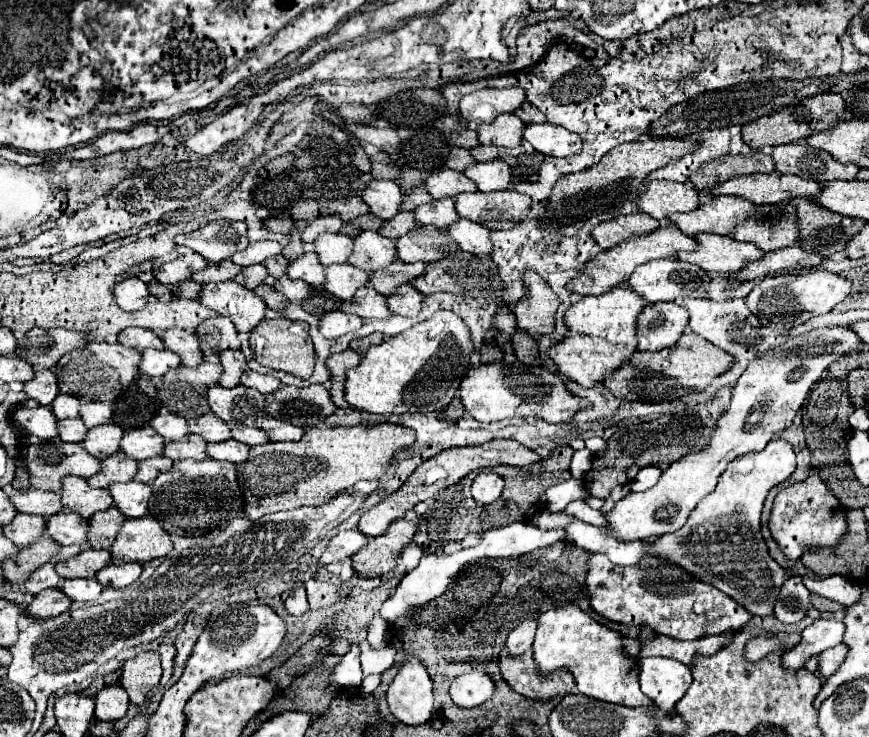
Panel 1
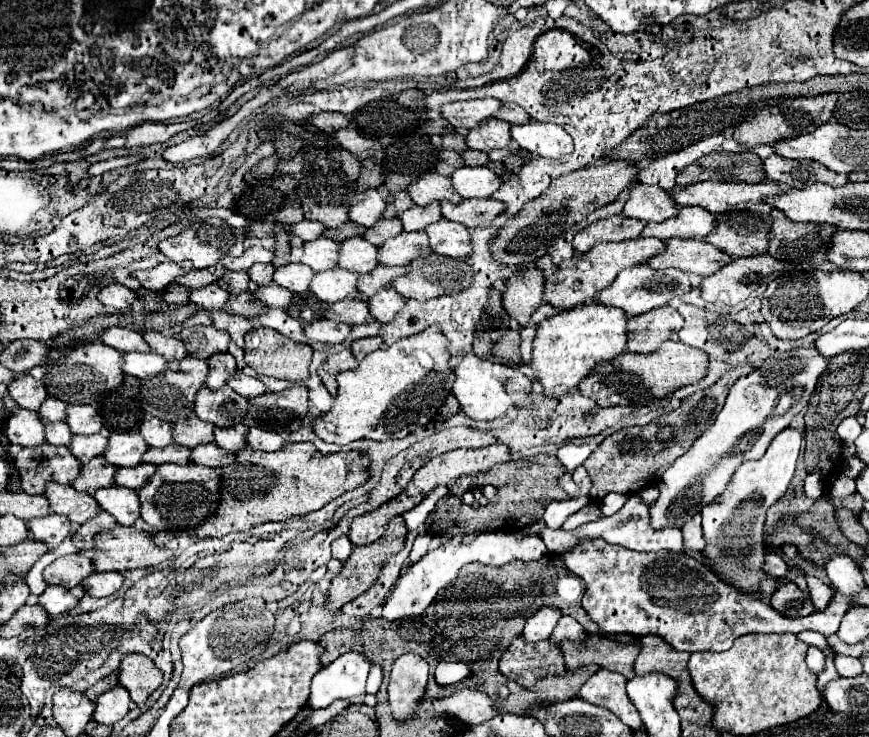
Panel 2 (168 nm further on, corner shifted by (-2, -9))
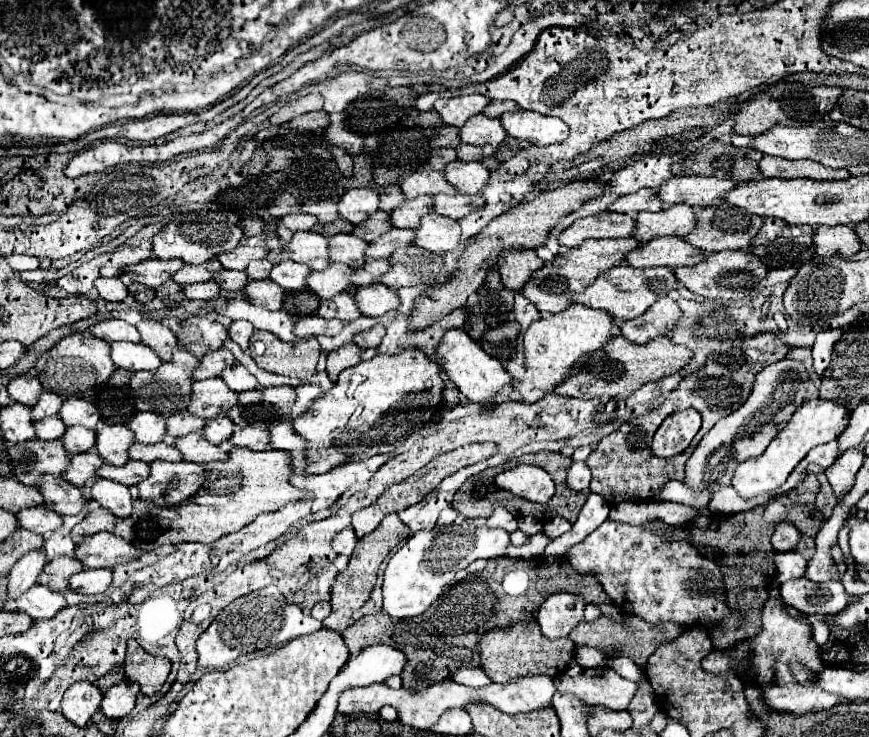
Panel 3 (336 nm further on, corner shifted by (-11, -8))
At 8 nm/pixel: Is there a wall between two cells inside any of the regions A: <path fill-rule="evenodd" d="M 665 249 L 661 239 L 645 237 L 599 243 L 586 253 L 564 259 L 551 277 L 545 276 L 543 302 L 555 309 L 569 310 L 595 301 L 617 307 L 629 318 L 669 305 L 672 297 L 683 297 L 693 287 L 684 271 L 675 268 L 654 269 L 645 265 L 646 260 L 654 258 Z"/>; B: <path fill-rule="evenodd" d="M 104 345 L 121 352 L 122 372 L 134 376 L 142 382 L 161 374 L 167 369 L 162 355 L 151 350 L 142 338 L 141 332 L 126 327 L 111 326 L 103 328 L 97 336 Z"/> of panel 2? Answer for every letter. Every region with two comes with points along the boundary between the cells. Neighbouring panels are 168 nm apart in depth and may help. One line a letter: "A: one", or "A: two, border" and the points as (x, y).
A: two, border (644, 264), (641, 263), (624, 268), (607, 286), (602, 288), (593, 297), (594, 300)
B: two, border (150, 350), (131, 350), (121, 353)

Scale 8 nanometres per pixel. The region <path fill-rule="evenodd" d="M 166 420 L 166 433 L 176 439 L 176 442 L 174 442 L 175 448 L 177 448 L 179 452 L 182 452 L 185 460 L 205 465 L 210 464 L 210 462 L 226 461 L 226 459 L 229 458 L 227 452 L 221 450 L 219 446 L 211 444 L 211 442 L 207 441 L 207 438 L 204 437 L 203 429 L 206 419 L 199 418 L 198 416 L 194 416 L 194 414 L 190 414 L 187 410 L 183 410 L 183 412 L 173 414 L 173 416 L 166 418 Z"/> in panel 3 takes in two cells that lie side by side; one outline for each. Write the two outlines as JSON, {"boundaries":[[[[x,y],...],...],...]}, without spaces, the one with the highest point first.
{"boundaries":[[[[187,410],[173,414],[167,420],[167,434],[173,438],[182,438],[189,433],[199,433],[203,435],[206,419],[190,414]]],[[[189,433],[182,438],[176,438],[175,448],[182,452],[185,460],[196,464],[210,464],[210,462],[226,461],[229,458],[219,446],[211,444],[204,435]]]]}

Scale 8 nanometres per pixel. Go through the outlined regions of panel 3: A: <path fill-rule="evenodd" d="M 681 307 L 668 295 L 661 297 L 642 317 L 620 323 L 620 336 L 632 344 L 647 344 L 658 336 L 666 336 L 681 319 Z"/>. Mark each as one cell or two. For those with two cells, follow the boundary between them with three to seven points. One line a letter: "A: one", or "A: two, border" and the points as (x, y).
A: one

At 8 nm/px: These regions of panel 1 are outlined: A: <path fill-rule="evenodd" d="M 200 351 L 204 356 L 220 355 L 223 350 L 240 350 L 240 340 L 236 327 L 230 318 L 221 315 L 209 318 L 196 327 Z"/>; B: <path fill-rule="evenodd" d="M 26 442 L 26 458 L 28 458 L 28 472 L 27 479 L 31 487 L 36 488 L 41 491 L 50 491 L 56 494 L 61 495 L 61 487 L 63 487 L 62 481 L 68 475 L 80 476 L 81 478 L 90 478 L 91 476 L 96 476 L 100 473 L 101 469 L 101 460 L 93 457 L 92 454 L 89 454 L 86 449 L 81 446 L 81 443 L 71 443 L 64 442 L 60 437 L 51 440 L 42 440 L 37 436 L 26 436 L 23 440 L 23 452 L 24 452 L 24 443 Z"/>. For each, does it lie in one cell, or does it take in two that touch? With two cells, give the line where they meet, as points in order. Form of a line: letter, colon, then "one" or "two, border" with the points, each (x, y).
A: one
B: one

